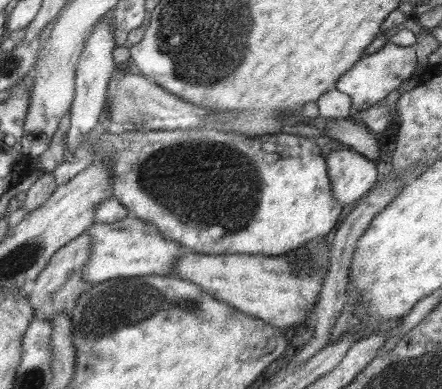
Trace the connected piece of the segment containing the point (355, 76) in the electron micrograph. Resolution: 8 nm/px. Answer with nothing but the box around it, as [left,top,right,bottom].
[333,41,416,112]

